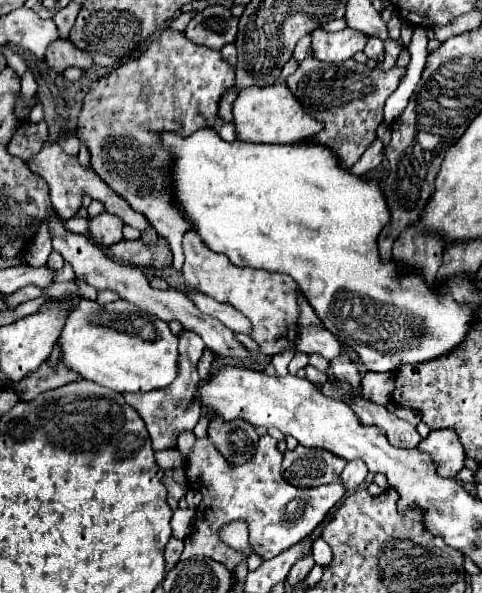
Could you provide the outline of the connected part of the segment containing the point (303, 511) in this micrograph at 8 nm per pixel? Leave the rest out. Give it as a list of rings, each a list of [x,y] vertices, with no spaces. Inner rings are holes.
[[[269,434],[259,438],[255,456],[241,466],[229,464],[219,450],[209,442],[209,438],[199,438],[187,456],[187,482],[191,490],[201,494],[201,504],[195,510],[195,528],[185,538],[185,550],[181,560],[193,556],[209,556],[229,568],[235,574],[235,568],[247,562],[247,552],[237,552],[221,542],[221,528],[233,520],[243,520],[249,526],[249,544],[251,552],[259,554],[263,560],[271,560],[289,546],[301,542],[309,536],[329,514],[329,510],[343,500],[347,490],[339,480],[315,488],[295,488],[285,482],[279,474],[281,452],[277,450],[277,440]]]

